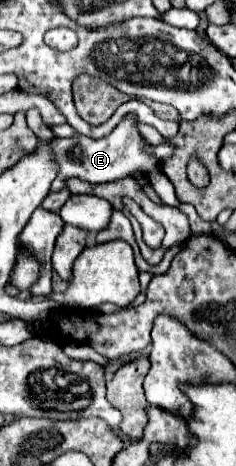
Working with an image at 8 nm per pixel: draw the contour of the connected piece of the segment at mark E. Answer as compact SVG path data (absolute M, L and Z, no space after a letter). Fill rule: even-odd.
M126 116L122 120L122 124L114 128L112 134L108 134L100 140L82 136L78 132L74 132L74 136L70 136L70 138L54 138L50 142L50 148L52 148L54 160L58 164L58 174L52 182L52 192L58 192L58 190L66 188L66 180L70 180L70 178L80 178L80 180L90 182L90 184L102 184L102 182L112 182L112 180L126 178L132 170L148 172L148 170L156 168L158 158L144 152L142 146L146 144L146 140L138 134L134 124L136 124L134 116Z

